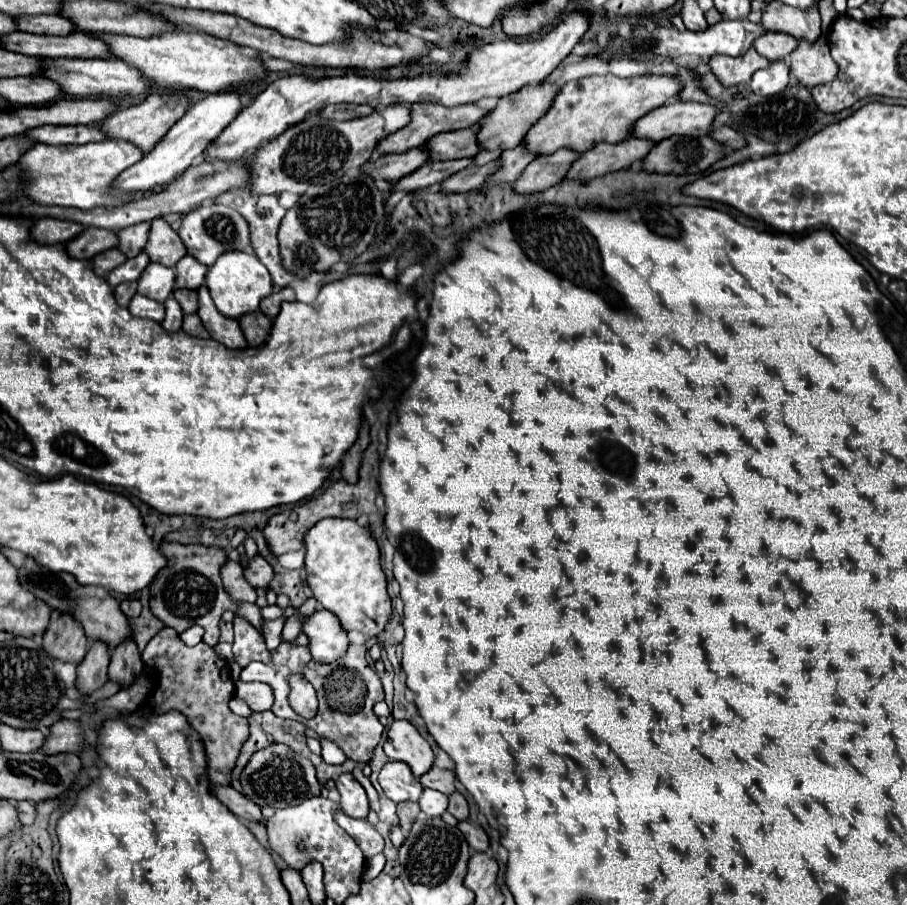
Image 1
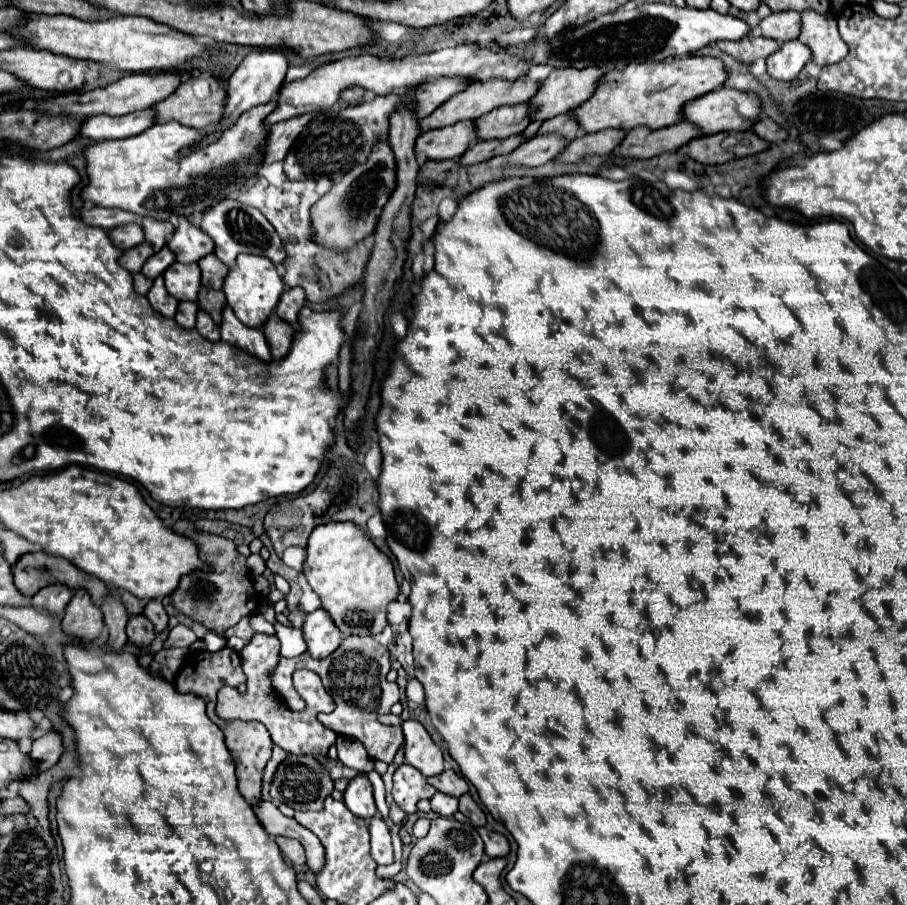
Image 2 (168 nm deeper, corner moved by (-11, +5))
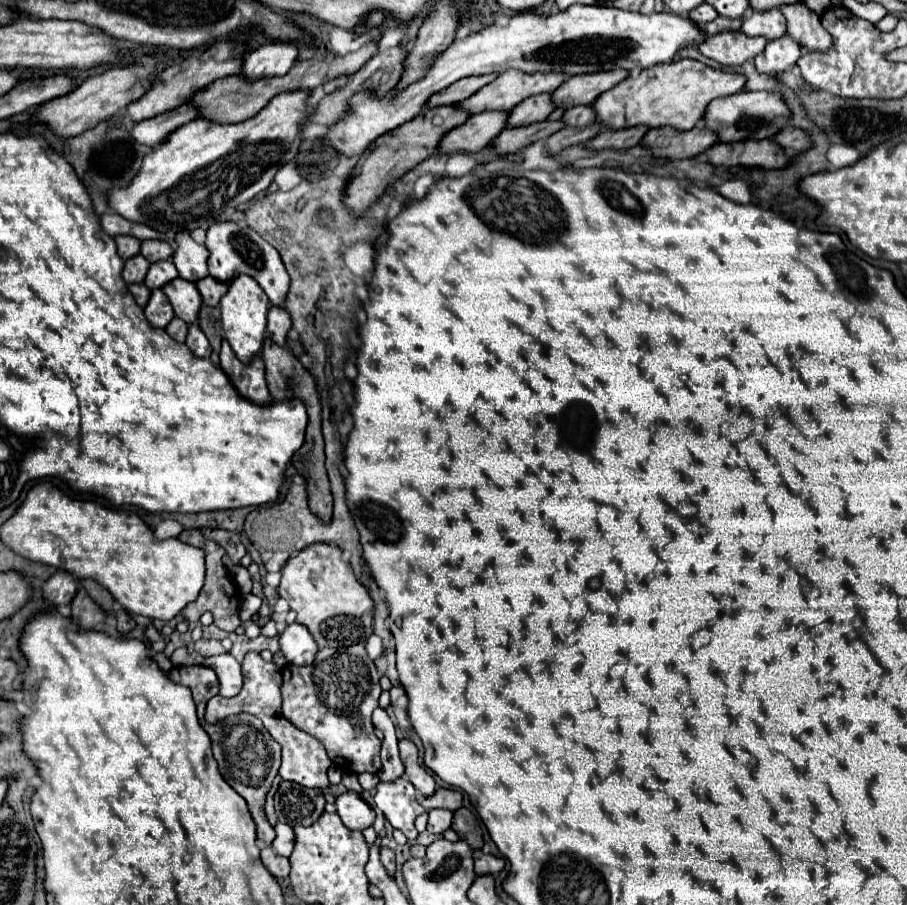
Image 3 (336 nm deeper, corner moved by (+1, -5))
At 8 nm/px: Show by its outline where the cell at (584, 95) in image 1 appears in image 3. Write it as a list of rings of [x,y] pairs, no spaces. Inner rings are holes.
[[[683,58],[671,64],[657,64],[649,70],[641,70],[625,78],[621,84],[613,86],[605,94],[601,94],[593,108],[597,112],[597,120],[609,128],[629,128],[645,124],[649,128],[657,126],[673,126],[677,130],[691,130],[695,128],[707,110],[707,104],[713,98],[731,96],[745,88],[747,78],[743,74],[731,74],[715,70],[707,64],[697,60]]]

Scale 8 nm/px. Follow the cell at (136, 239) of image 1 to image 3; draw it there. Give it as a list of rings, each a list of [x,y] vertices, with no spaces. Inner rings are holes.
[[[145,240],[141,242],[141,254],[149,258],[151,264],[155,264],[159,260],[169,260],[173,256],[173,248],[165,240]]]

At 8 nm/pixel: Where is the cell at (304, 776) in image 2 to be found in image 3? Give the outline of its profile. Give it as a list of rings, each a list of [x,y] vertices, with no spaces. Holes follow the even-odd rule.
[[[283,780],[275,794],[275,812],[283,824],[309,826],[325,812],[323,792]]]

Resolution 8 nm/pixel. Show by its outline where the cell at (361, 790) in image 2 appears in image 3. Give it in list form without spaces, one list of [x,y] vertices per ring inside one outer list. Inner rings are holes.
[[[345,792],[335,800],[337,814],[349,830],[365,830],[373,826],[375,812],[357,792]]]

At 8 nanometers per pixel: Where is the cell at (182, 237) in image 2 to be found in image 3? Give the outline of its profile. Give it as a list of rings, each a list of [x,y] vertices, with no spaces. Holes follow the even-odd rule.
[[[187,232],[185,234],[177,234],[175,236],[175,244],[177,250],[173,254],[173,262],[179,270],[179,276],[189,280],[189,282],[197,282],[205,276],[209,276],[207,272],[207,248],[197,244]]]

